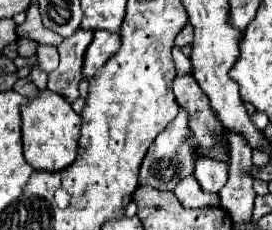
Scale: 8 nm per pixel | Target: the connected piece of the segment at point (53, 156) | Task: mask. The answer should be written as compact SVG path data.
M44 89L20 109L22 115L22 143L26 161L40 171L60 171L76 159L76 145L80 135L82 117L74 113L70 103L58 93Z

